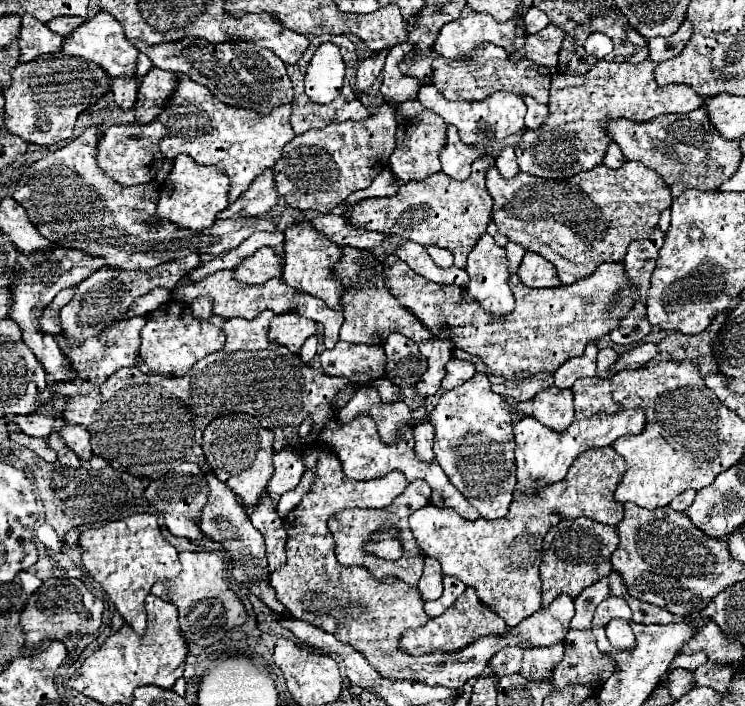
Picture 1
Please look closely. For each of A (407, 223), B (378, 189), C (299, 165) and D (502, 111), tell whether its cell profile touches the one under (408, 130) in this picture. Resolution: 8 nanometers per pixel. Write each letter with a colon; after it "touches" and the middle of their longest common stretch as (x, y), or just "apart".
A: touches (417, 179)
B: touches (392, 172)
C: touches (396, 133)
D: touches (431, 110)

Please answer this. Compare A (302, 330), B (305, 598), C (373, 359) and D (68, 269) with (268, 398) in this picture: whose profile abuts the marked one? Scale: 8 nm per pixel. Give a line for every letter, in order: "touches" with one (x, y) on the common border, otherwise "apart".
A: touches (277, 342)
B: touches (367, 478)
C: touches (334, 375)
D: touches (66, 380)

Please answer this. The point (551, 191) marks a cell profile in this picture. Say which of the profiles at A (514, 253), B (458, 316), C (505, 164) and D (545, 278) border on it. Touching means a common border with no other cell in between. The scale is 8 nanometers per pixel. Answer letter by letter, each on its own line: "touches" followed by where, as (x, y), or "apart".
A: touches (518, 243)
B: touches (592, 271)
C: touches (505, 176)
D: touches (547, 261)

